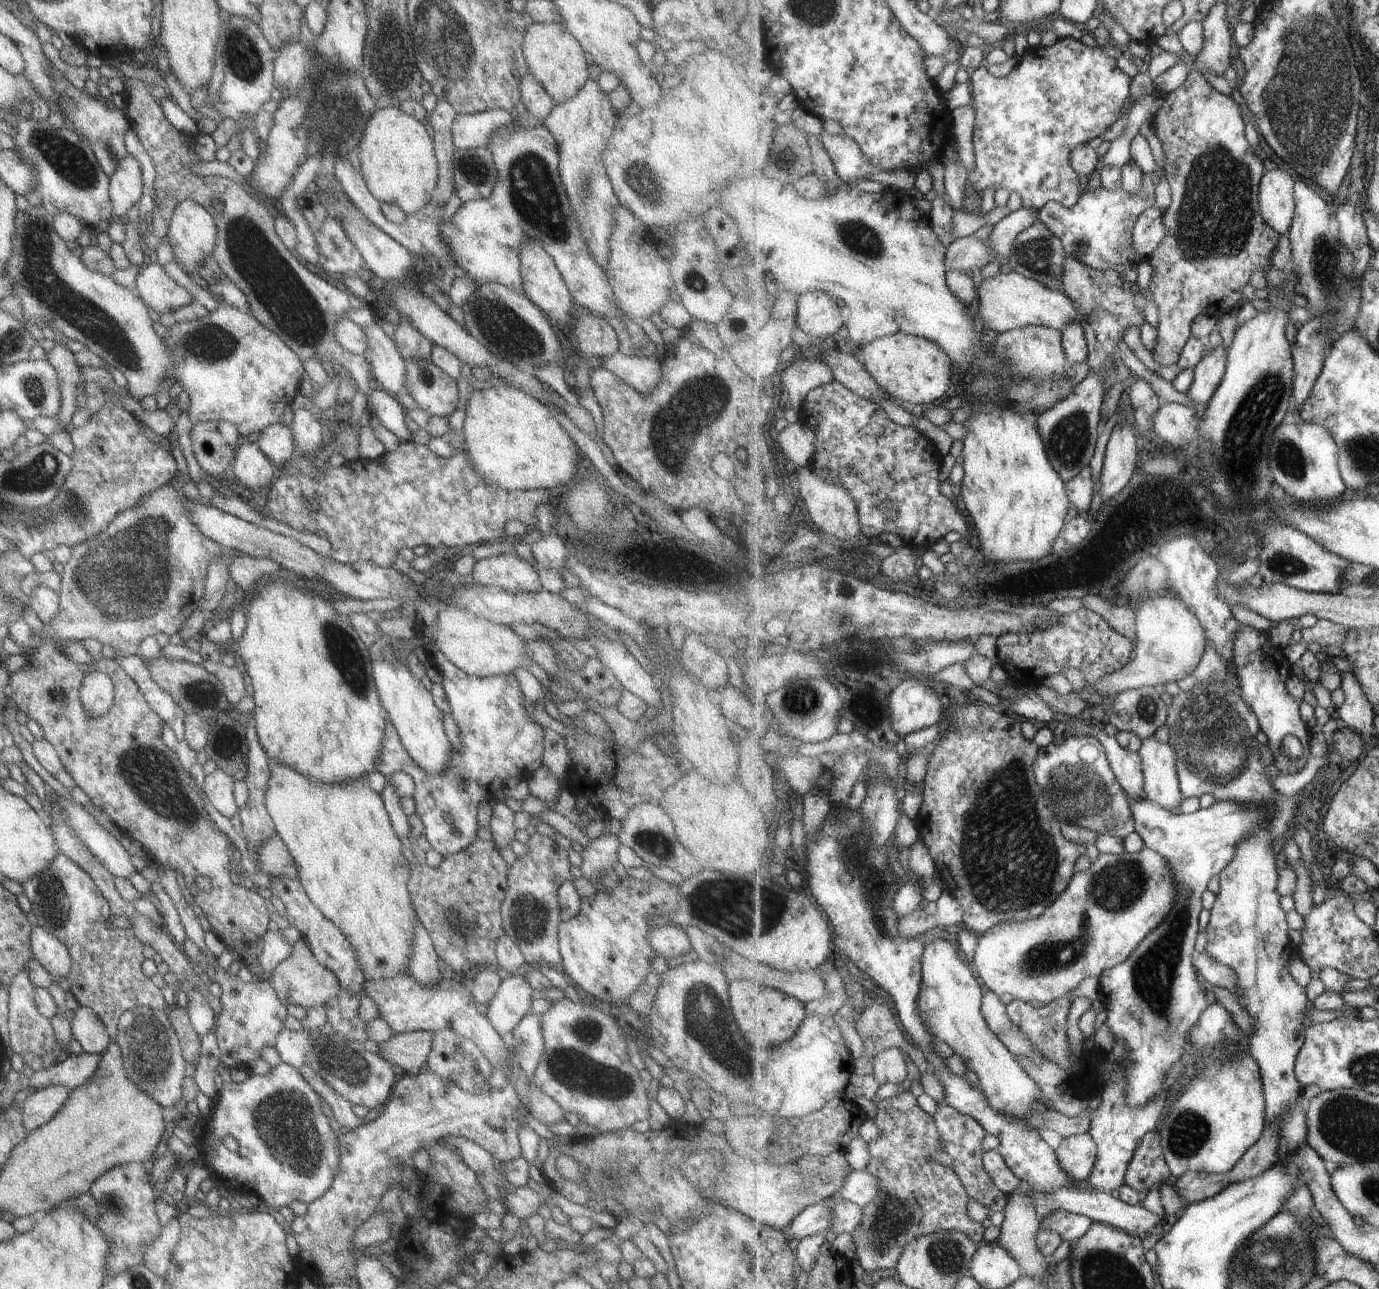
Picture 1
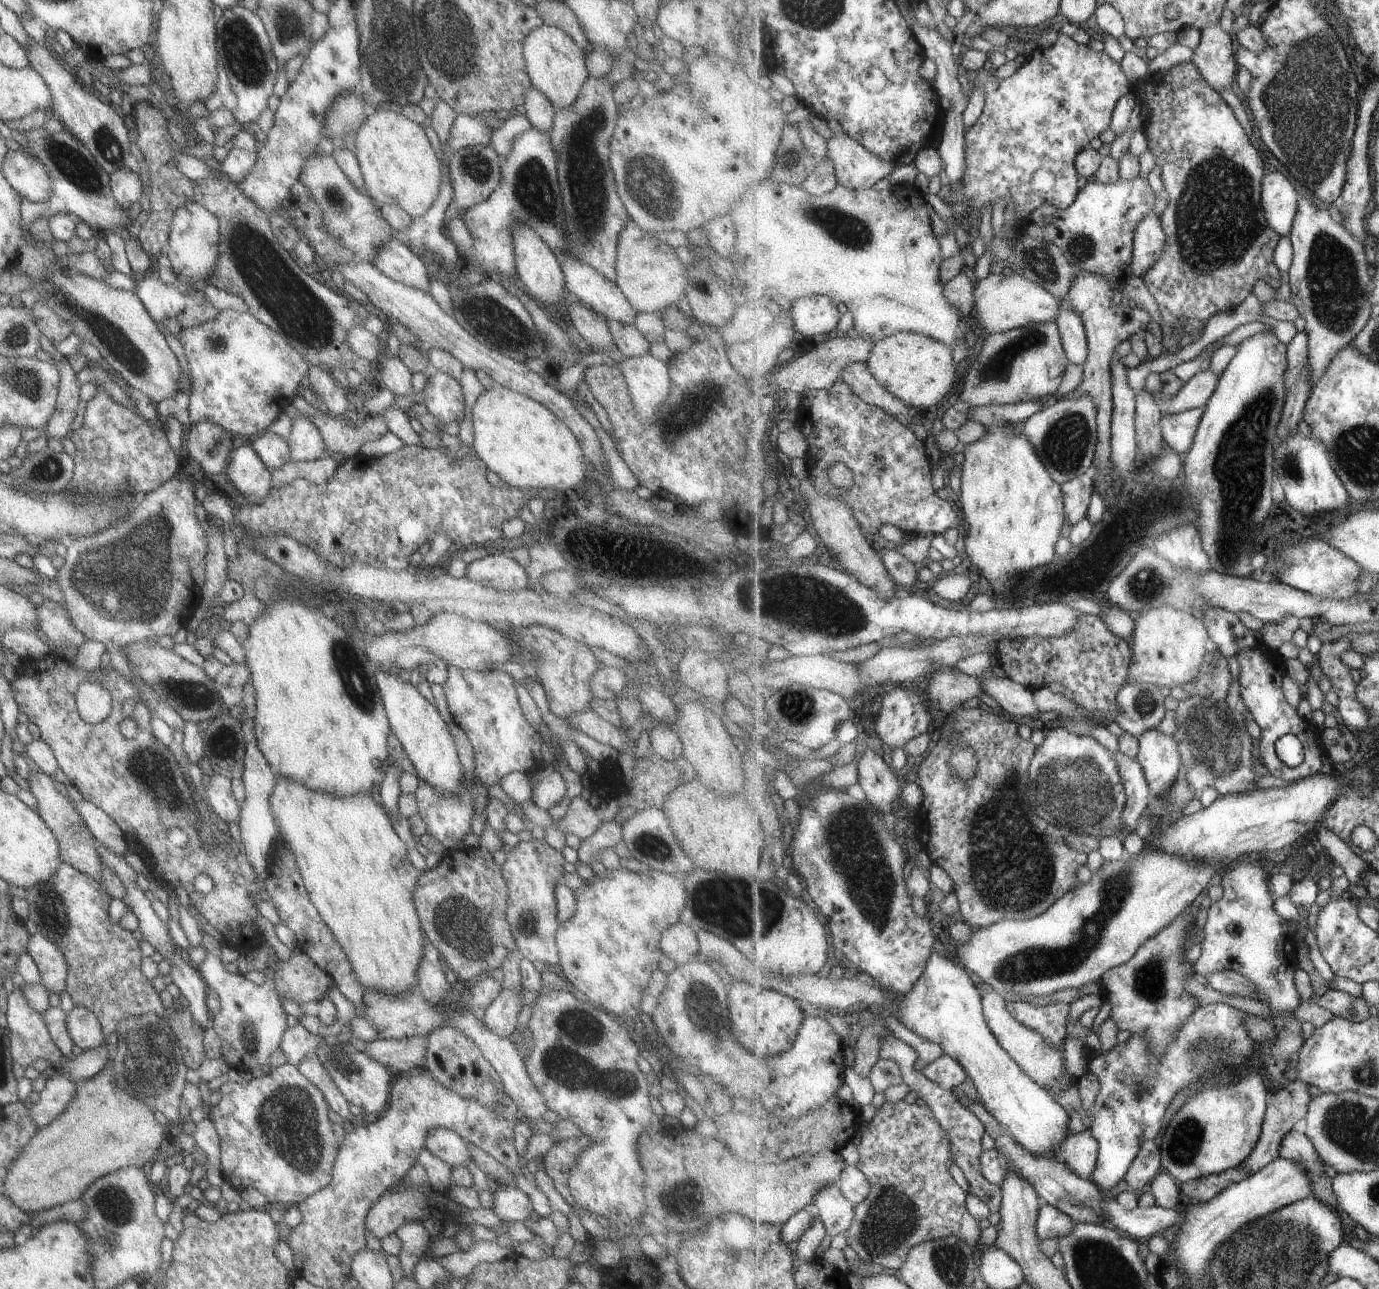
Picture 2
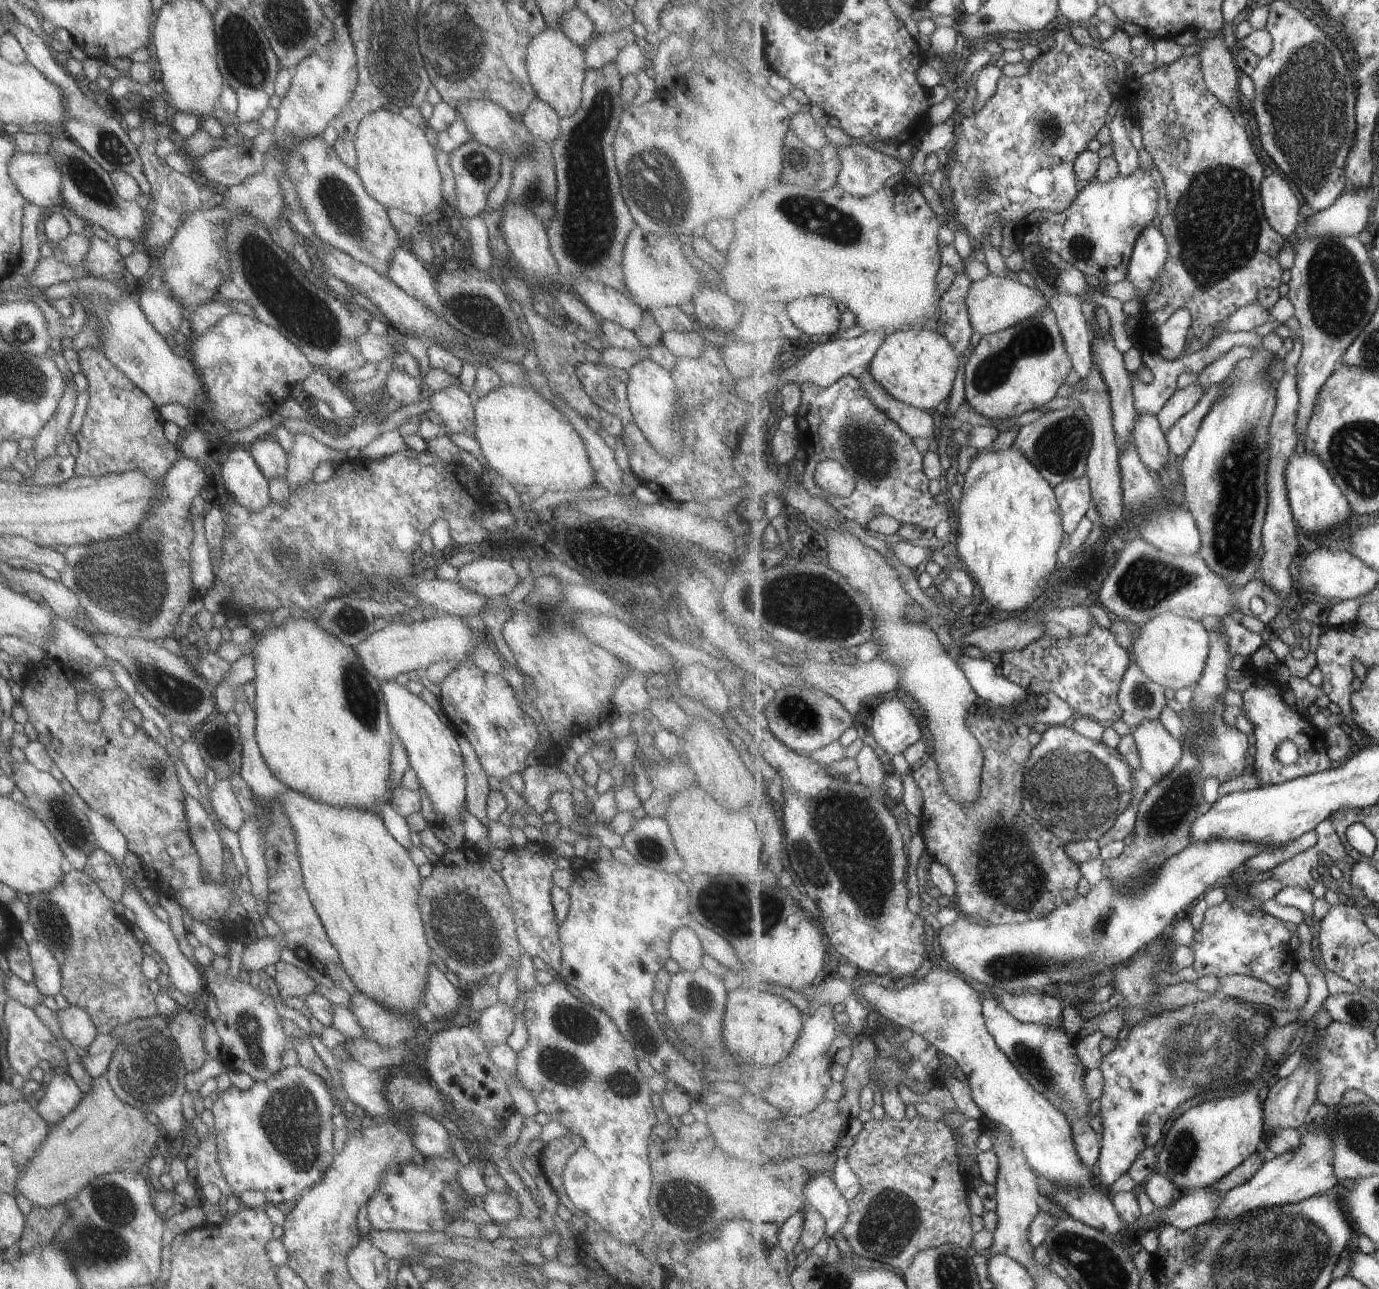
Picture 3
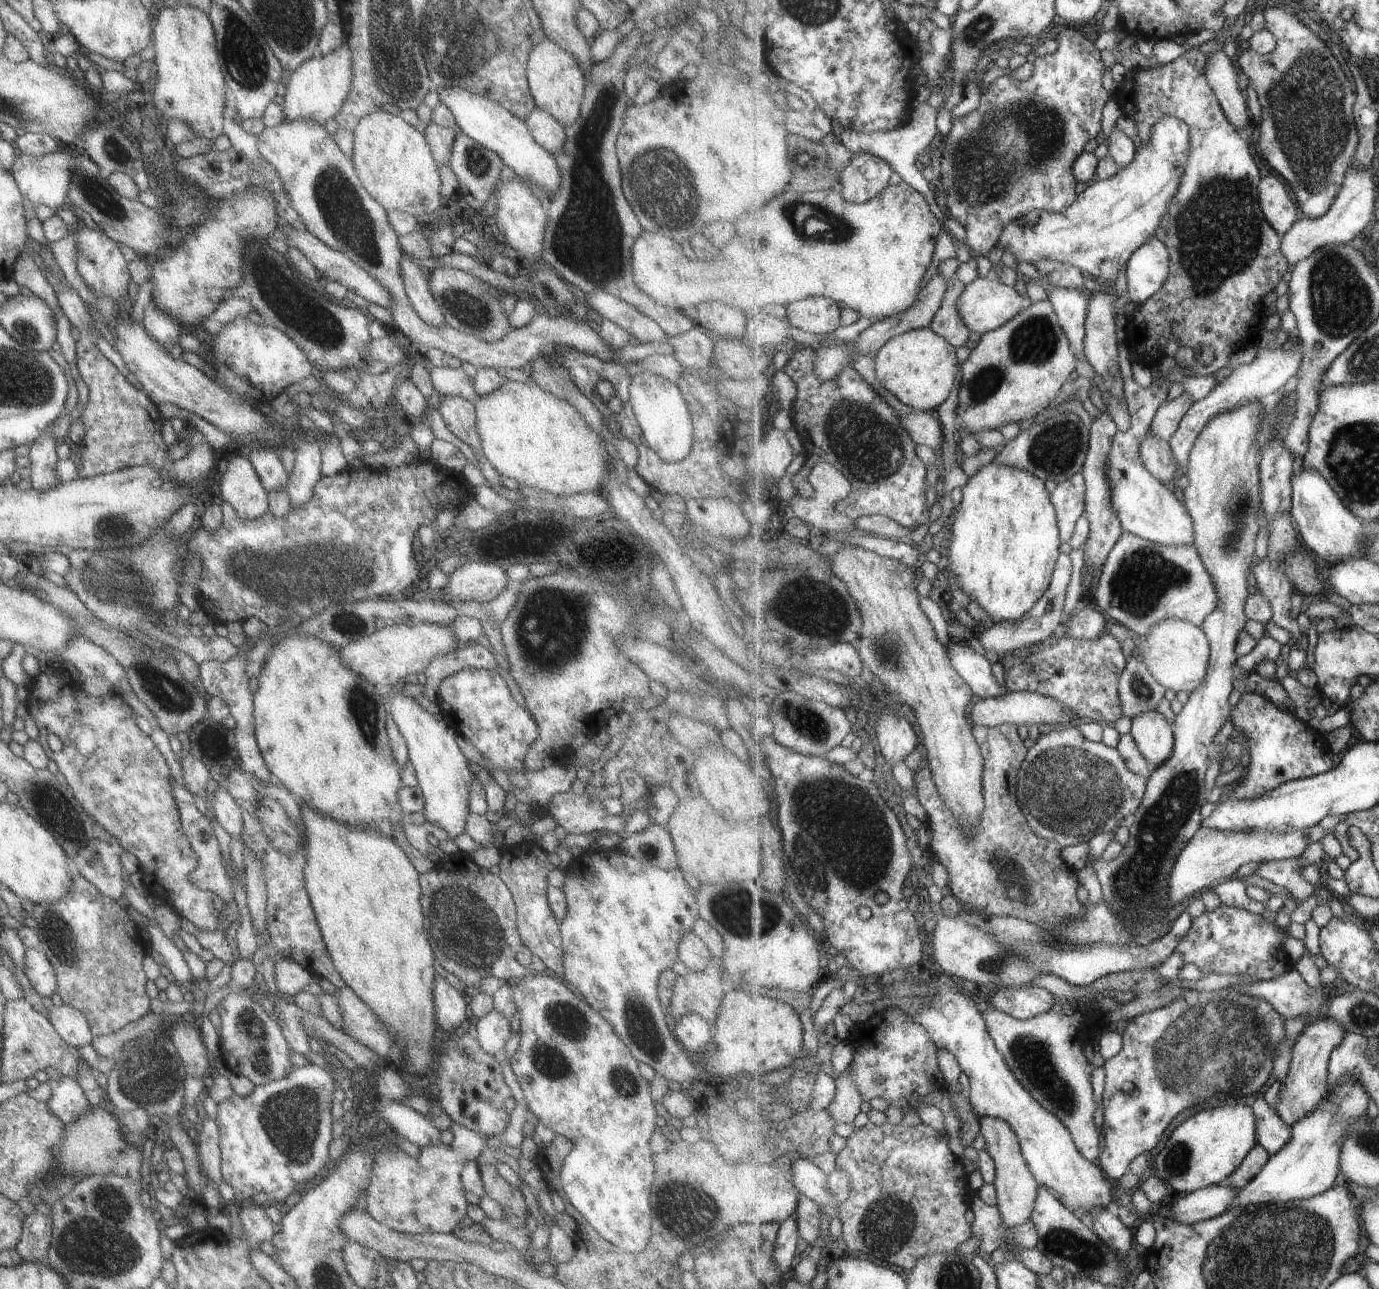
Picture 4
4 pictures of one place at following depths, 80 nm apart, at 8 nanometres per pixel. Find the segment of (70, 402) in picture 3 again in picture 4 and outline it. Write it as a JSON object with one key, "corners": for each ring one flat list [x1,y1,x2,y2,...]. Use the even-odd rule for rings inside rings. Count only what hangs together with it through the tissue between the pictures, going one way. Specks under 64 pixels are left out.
{"corners":[[47,428,28,446,29,481,31,488,44,491,58,484,54,466,58,461,55,455,55,441,47,434]]}

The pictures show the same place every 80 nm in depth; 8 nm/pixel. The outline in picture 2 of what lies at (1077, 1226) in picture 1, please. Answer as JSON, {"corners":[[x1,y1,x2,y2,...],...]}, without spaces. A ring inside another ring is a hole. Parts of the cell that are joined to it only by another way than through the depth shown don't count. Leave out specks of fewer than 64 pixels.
{"corners":[[1042,1203,1037,1230,1039,1240,1069,1236,1081,1224,1083,1222,1075,1222,1069,1214,1062,1212,1059,1208]]}

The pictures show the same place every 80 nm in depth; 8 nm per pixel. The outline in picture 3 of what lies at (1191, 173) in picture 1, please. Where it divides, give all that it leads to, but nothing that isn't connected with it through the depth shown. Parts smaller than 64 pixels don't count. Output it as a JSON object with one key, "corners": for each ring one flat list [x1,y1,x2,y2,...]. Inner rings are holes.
{"corners":[[1199,55,1183,56,1176,62,1173,62,1170,66,1159,67,1151,73,1145,74,1145,76,1137,76,1137,78,1130,78,1122,84,1119,93,1117,94,1117,100,1125,100,1129,104,1129,108,1132,110,1128,113,1129,116,1135,118,1141,128,1143,139,1145,142,1145,151,1149,153,1159,171,1161,178,1163,179,1163,188,1166,190,1168,199,1168,209,1161,219,1160,230,1162,234,1167,238,1169,246,1169,260,1165,264,1165,268,1161,270,1159,274,1159,280,1155,282,1153,290,1149,292,1147,298,1145,298,1145,304,1143,306,1143,312,1145,312,1145,318,1149,318,1155,326,1163,326,1179,308,1187,308,1193,316,1193,324,1189,330,1189,336,1187,338,1187,348,1185,348,1187,355,1193,355,1195,352,1202,350,1205,346,1209,346,1213,342,1213,338,1217,337,1217,328,1221,322,1225,322,1231,314,1235,314,1239,308,1247,306,1252,302,1257,301,1257,296,1263,288,1279,288,1281,284,1286,282,1287,275,1283,272,1283,267,1279,262,1279,255,1283,252,1284,245,1286,244,1286,238,1282,237,1276,230,1271,227,1266,213,1264,212,1264,202,1262,201,1262,184,1264,183,1265,174,1263,174,1263,164,1259,162,1253,146,1251,146,1251,140,1245,132,1243,122,1231,112,1231,108,1228,105,1222,104,1221,100,1217,99,1215,94,1212,94,1211,90,1204,80,1204,70,1201,68,1201,58],[1173,126,1181,126,1183,128,1183,138,1181,140,1173,140,1169,136,1169,128]]}

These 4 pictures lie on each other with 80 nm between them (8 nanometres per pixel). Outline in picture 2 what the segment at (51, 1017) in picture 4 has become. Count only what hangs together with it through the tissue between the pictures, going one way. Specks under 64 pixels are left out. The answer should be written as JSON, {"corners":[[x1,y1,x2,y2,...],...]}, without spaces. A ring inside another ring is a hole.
{"corners":[[73,1006,69,1012,65,1013,64,1022,67,1036,81,1051,91,1050,106,1040,101,1033,97,1018,87,1008]]}

